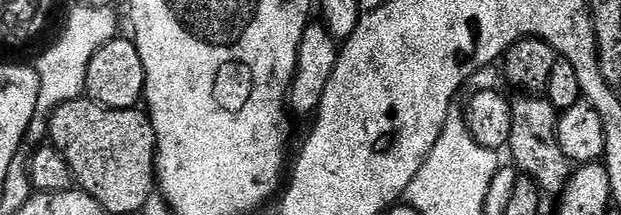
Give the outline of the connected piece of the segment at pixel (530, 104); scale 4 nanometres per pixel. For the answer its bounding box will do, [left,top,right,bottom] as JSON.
[506,93,574,196]

